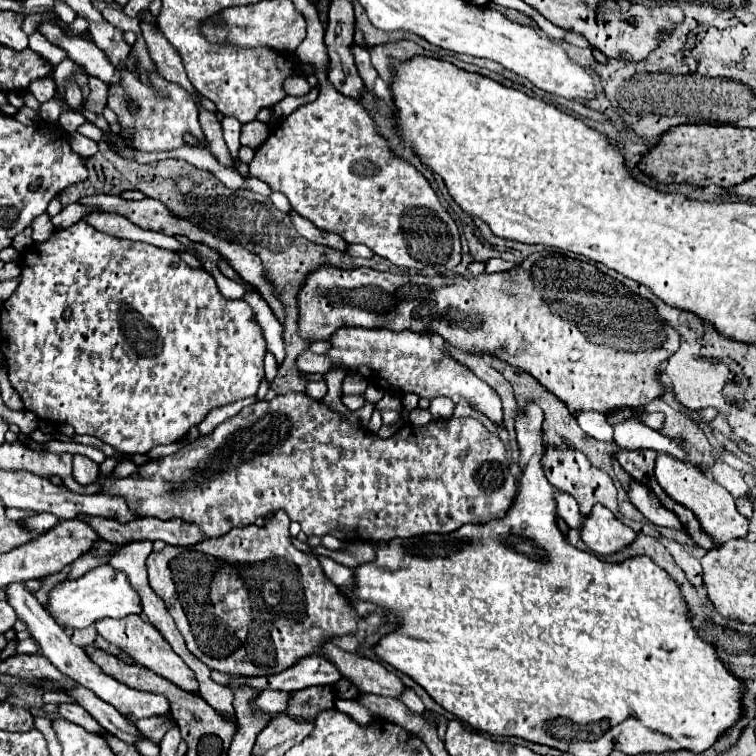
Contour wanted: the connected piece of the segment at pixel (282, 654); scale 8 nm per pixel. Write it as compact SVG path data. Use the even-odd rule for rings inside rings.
M280 510L268 516L262 528L250 524L188 548L164 546L164 550L148 556L146 568L152 590L166 602L188 650L210 670L248 678L272 676L306 656L322 654L322 646L332 638L356 632L352 602L326 578L316 556L292 546L288 526L290 518Z

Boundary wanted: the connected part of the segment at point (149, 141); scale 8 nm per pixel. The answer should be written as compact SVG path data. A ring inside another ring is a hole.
M138 34L136 46L132 48L132 56L138 58L138 68L142 72L150 74L152 86L144 86L134 76L134 72L116 68L122 74L122 86L110 86L108 108L112 108L118 114L118 122L122 122L122 126L126 126L126 130L130 130L134 134L134 144L138 146L138 150L142 150L142 152L174 150L184 144L182 142L184 132L192 132L192 134L198 134L198 138L202 138L204 134L198 126L198 108L196 108L194 100L190 98L190 94L184 94L182 88L166 82L164 78L160 78L160 74L156 74L156 68L154 68L152 60L148 58L146 44L142 44L140 34Z

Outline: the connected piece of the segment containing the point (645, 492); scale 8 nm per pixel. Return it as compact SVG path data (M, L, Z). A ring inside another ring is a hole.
M632 480L632 490L628 492L628 496L630 496L632 504L634 504L652 524L662 526L662 528L672 528L672 530L684 532L684 526L682 526L682 522L678 520L678 516L676 516L674 512L666 510L648 486Z

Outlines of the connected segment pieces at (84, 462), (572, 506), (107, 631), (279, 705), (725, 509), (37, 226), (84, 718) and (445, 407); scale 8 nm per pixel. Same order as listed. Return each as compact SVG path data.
M74 456L74 464L72 464L72 476L78 484L88 486L98 478L98 464L92 462L86 456Z
M556 492L556 502L558 502L558 516L566 520L566 524L570 528L576 528L580 530L582 528L582 520L584 516L580 514L578 510L578 504L574 502L574 498L570 494L562 494L562 492Z
M132 614L130 618L104 618L98 620L96 630L100 636L104 636L110 644L126 650L126 654L130 654L140 666L146 666L148 670L160 674L162 678L170 680L172 684L176 684L178 688L196 694L198 692L198 680L194 676L194 672L186 666L186 662L182 662L182 658L178 658L178 654L174 654L174 650L170 650L170 645L162 638L162 634L158 634L158 630L154 630L154 626L150 626L150 622L144 622L140 616Z
M262 690L258 698L254 700L262 710L270 714L280 714L286 710L290 700L290 692L280 692L280 690Z
M660 454L656 458L654 476L670 498L684 504L686 508L690 508L696 514L696 518L700 520L700 526L704 528L704 532L708 532L716 542L724 544L732 538L744 538L746 536L748 520L742 514L738 514L732 494L724 486L720 486L718 482L710 480L710 476L700 472L696 466L686 464L686 462L678 462L676 458L672 458L668 454Z
M42 214L42 216L34 218L32 230L34 230L32 240L34 240L34 242L44 242L44 240L54 232L54 226L52 226L52 222L50 222L50 216L48 216L48 214Z
M60 704L60 714L62 714L62 718L66 718L66 720L78 724L78 726L82 726L82 728L88 730L88 732L96 732L96 734L104 734L104 732L106 732L106 730L104 730L82 706L78 706L78 704Z
M434 398L430 402L430 412L432 412L434 418L446 420L446 418L452 416L452 410L454 410L454 402L448 400L448 398Z

